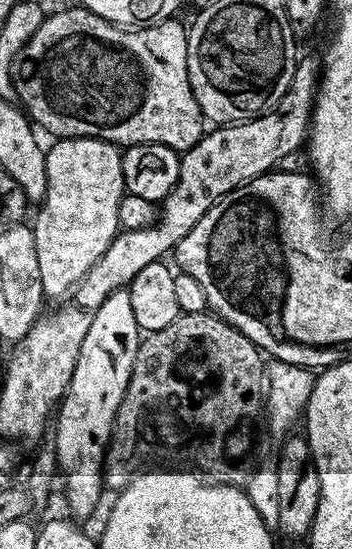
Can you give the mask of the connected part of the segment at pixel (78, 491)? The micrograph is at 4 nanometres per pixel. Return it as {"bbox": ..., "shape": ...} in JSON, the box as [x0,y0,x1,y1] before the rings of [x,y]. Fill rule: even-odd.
{"bbox":[54,289,142,519],"shape":[[[127,289],[115,290],[102,308],[98,308],[90,332],[86,332],[86,340],[82,340],[78,364],[54,418],[59,469],[65,474],[68,506],[77,514],[77,519],[86,517],[100,502],[100,493],[104,490],[104,482],[100,479],[104,474],[104,449],[109,449],[112,426],[122,396],[126,396],[126,384],[141,341],[142,331],[134,320]]]}

